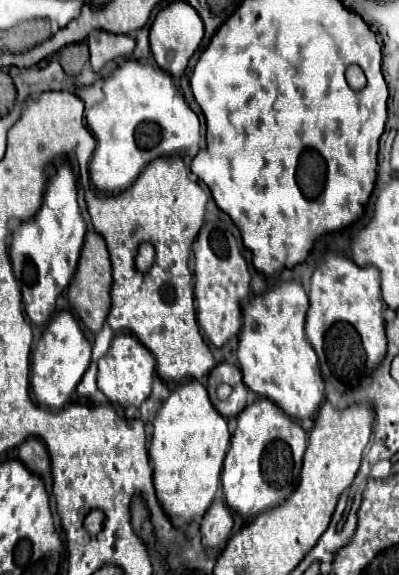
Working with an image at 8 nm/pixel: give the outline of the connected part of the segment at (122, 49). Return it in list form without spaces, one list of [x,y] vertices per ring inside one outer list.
[[[91,31],[87,37],[87,45],[91,51],[91,67],[99,73],[101,67],[115,59],[131,55],[135,49],[135,39],[131,35],[113,35],[107,31]]]

